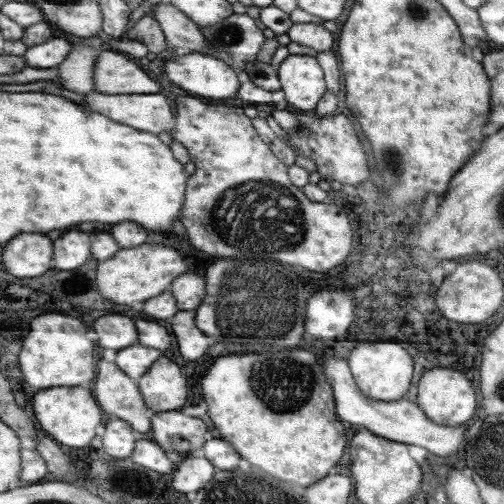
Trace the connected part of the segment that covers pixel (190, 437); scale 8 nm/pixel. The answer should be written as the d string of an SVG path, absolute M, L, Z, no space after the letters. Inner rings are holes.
M159 412L152 418L150 432L154 434L154 441L164 450L172 450L172 438L180 436L192 443L196 452L200 452L206 441L216 436L216 432L212 432L212 424L204 424L204 420L196 416L184 416L184 412Z

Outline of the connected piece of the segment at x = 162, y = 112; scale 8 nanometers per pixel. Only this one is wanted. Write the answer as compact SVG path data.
M100 91L90 92L84 95L84 105L104 115L119 121L122 124L132 125L142 132L153 132L156 135L160 132L171 130L175 124L175 114L164 94L135 94L135 95L109 95Z

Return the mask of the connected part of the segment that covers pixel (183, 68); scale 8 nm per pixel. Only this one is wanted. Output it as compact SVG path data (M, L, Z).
M188 52L186 56L177 54L168 59L165 66L168 82L174 82L176 86L180 86L182 90L190 92L192 96L204 96L204 98L212 98L212 100L224 100L224 98L234 98L236 92L240 90L240 82L236 78L236 72L230 66L226 66L223 60L215 56L197 52Z

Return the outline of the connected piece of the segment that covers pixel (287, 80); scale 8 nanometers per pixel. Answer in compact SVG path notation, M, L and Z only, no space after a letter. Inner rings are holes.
M290 54L277 71L285 99L299 110L314 110L327 92L323 68L310 55Z

